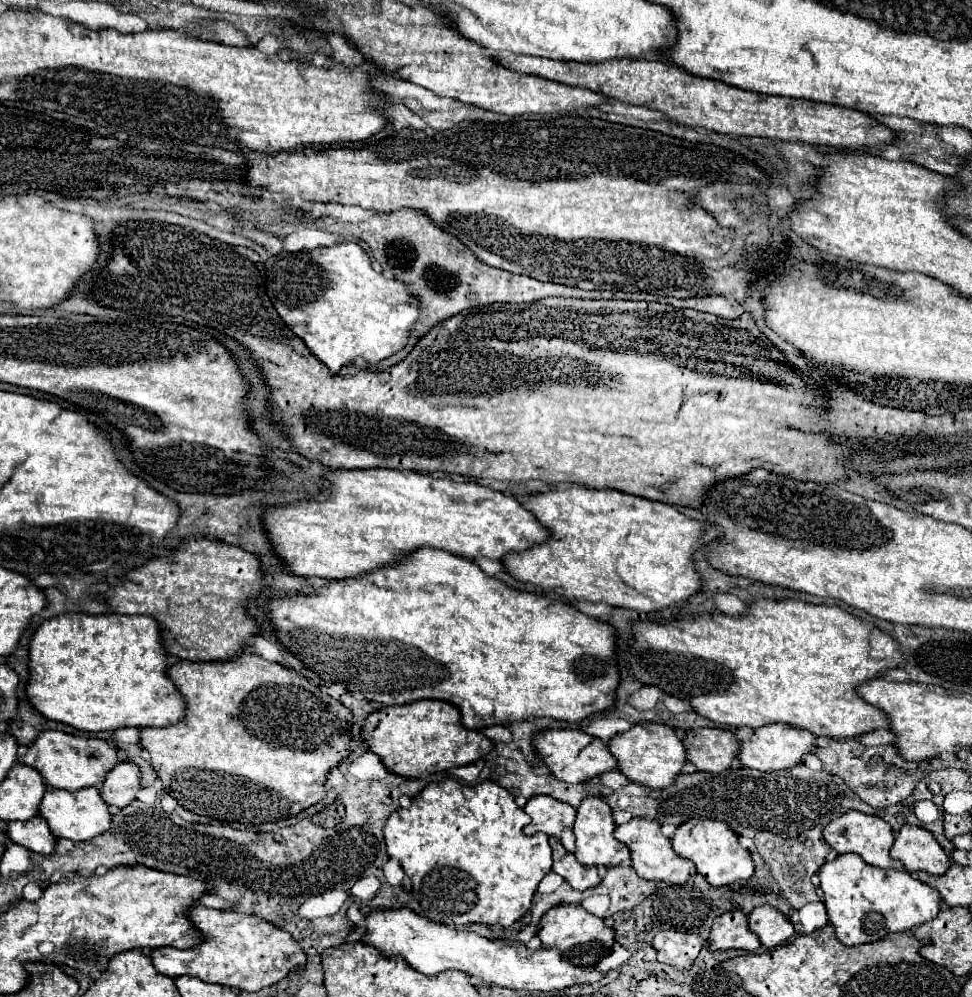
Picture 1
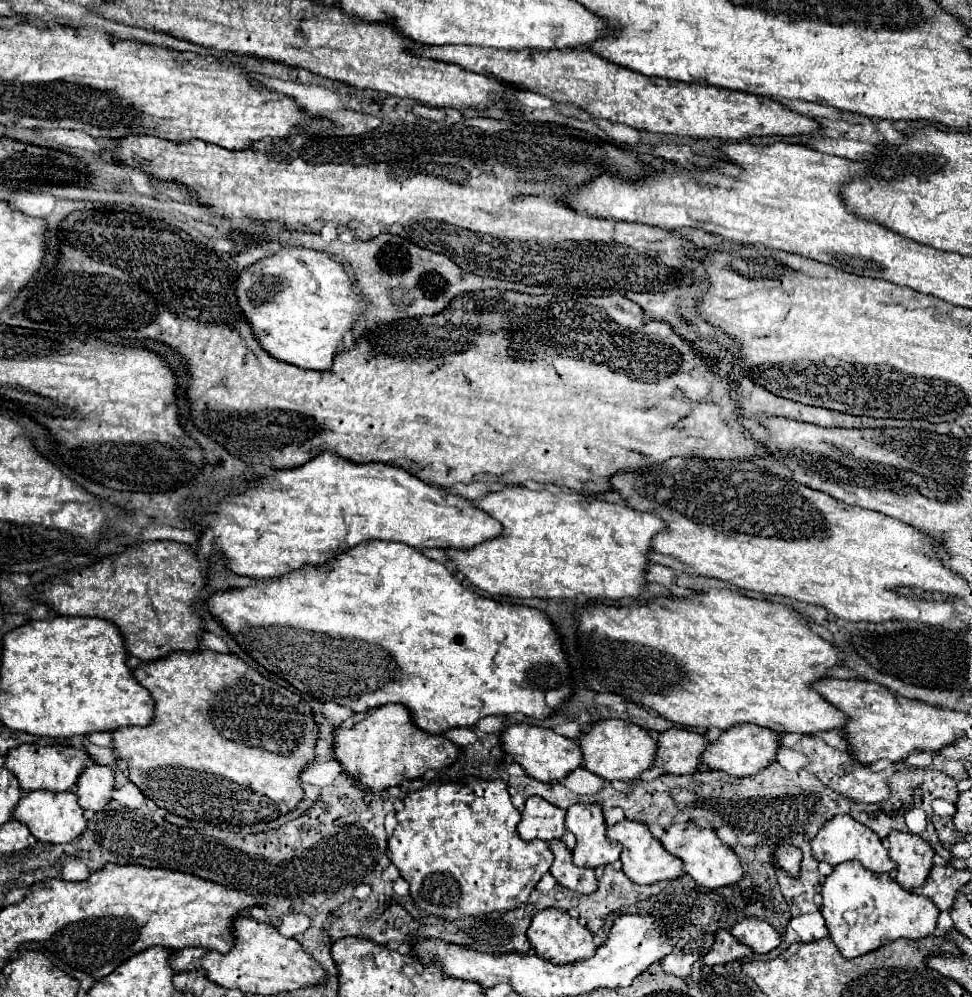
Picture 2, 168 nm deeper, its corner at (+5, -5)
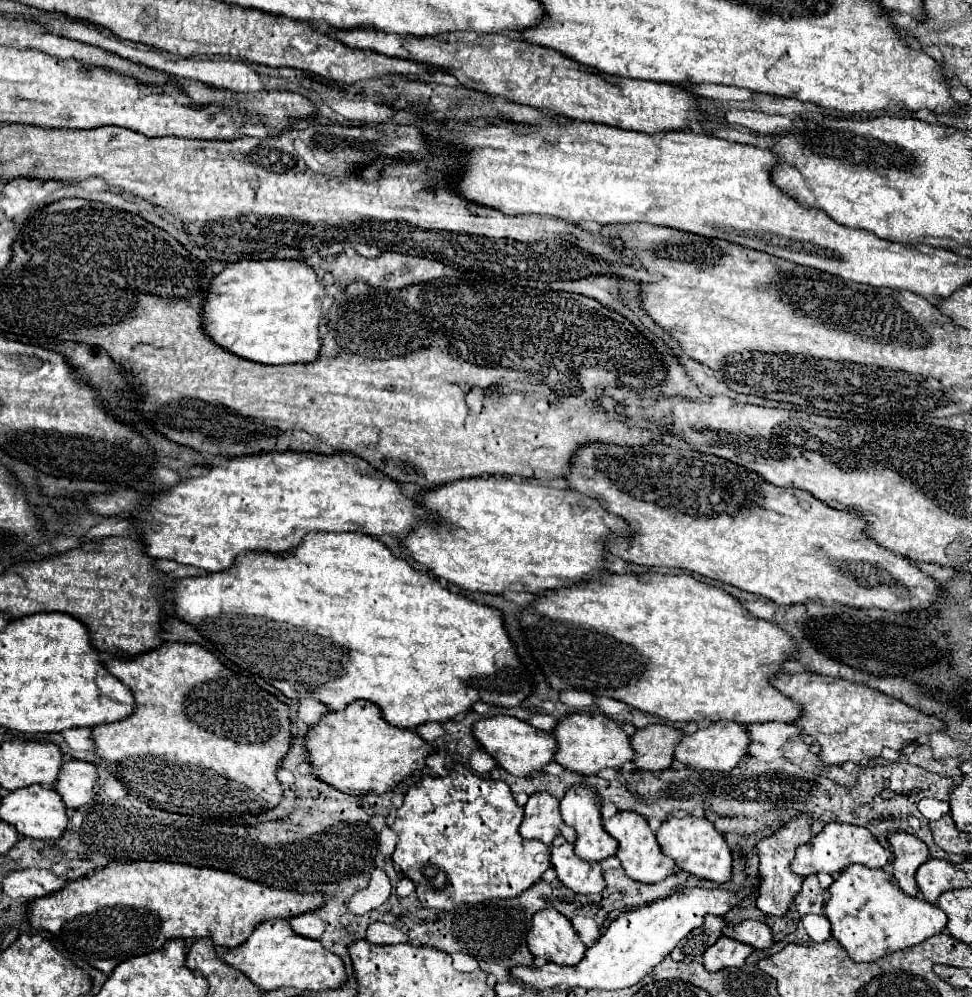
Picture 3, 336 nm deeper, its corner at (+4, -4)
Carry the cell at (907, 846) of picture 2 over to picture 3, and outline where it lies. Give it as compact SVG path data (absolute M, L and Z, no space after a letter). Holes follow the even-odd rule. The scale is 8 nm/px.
M892 831L888 833L888 843L892 847L894 853L894 877L900 885L900 889L906 895L918 895L918 885L916 885L916 871L922 863L926 863L930 859L928 855L928 847L910 833L902 833L902 831Z

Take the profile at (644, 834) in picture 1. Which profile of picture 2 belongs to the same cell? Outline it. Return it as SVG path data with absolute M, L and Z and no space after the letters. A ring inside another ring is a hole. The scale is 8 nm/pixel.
M621 820L613 826L607 828L607 838L615 840L623 846L621 852L621 862L623 862L623 872L627 874L627 878L635 884L655 884L661 880L675 880L681 876L683 872L683 862L677 860L673 854L669 854L657 838L651 836L647 824L637 822L637 820Z

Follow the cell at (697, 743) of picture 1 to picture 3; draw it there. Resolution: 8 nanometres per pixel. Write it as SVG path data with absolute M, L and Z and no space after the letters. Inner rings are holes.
M648 725L632 735L636 751L634 763L644 771L664 771L674 763L674 747L680 743L682 731L670 725Z

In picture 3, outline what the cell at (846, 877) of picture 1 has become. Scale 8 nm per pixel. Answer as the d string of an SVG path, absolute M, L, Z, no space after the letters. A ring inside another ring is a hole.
M850 865L840 873L828 891L830 899L824 909L832 925L832 937L856 963L878 961L892 951L918 945L946 927L946 915L936 905L906 895L898 887L894 875L884 869Z

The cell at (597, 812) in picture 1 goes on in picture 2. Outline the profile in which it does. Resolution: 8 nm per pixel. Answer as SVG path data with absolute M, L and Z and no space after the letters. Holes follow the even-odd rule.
M573 804L565 810L565 826L577 838L577 846L573 850L575 866L597 868L609 866L619 860L621 844L607 840L605 836L605 820L599 804Z

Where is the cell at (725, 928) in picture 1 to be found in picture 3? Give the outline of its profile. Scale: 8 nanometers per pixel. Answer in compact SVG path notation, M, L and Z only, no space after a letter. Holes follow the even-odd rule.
M722 935L712 947L706 949L704 953L704 967L708 971L720 971L724 967L742 967L744 959L752 953L754 949L746 943L734 941L726 935Z

